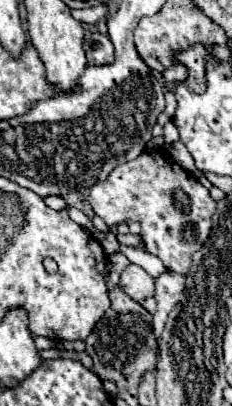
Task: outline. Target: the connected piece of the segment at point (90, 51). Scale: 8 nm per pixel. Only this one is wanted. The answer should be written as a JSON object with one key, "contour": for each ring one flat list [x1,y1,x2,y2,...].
{"contour":[[92,33,84,39,84,51,88,65,108,65,114,61,112,41,102,33]]}

